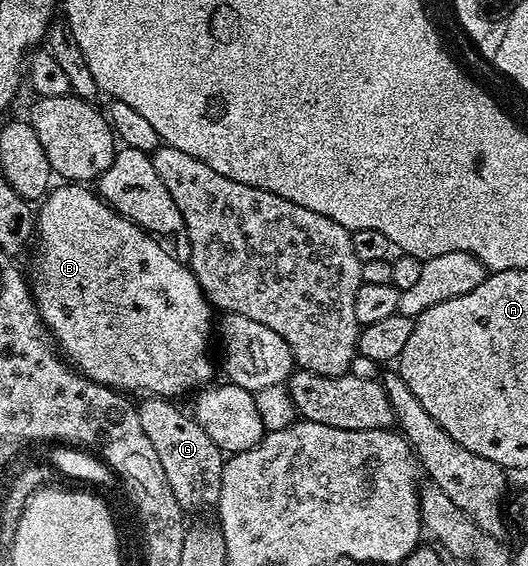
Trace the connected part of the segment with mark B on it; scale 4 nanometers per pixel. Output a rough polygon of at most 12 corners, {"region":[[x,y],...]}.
{"region":[[80,182],[38,204],[30,289],[121,394],[213,379],[191,267]]}

